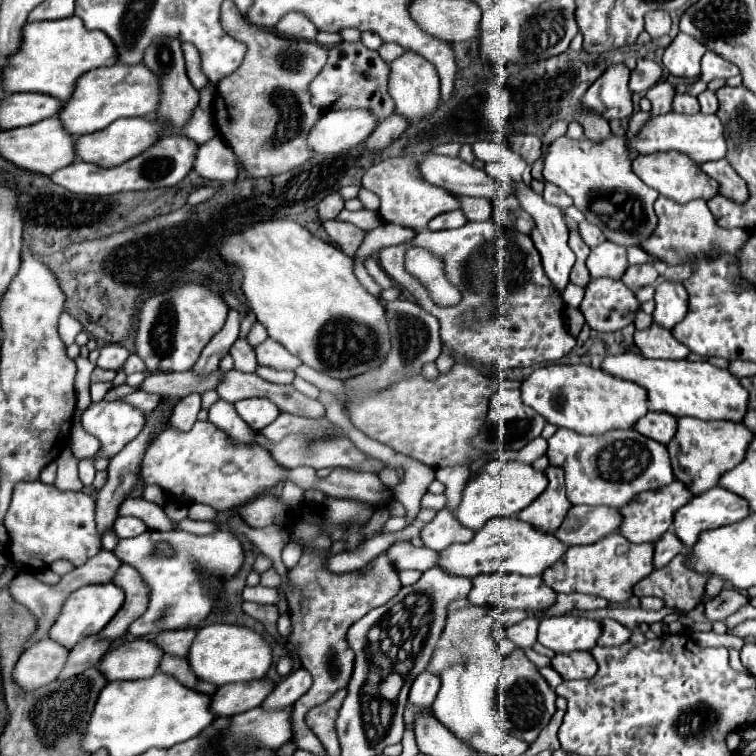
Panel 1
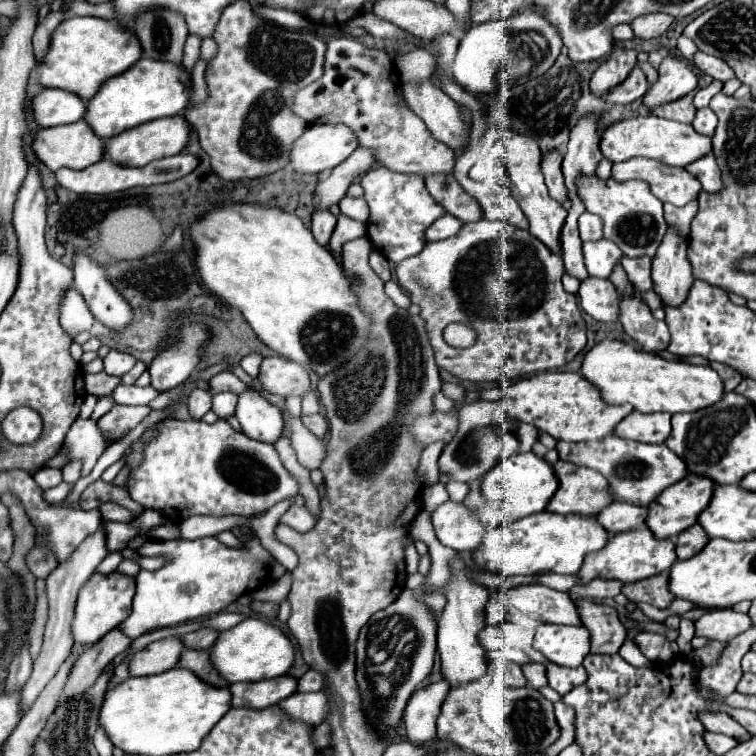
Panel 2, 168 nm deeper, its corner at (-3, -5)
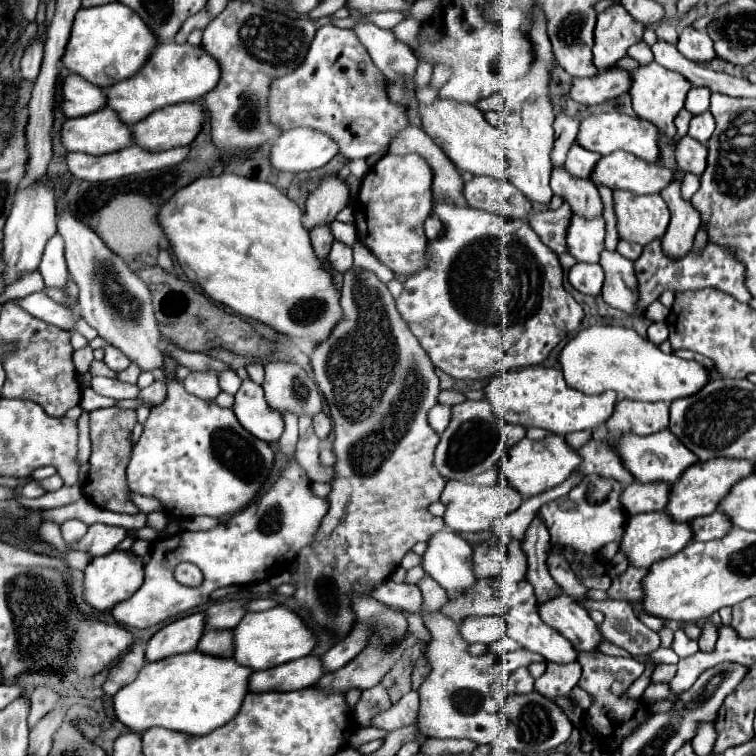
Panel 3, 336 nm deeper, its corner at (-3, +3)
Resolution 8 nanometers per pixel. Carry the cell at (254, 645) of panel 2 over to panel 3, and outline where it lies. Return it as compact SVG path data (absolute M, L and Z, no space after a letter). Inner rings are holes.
M275 606L265 612L247 612L245 618L233 628L233 640L235 662L251 670L269 670L273 666L309 656L317 642L313 632L303 624L303 620L283 606Z

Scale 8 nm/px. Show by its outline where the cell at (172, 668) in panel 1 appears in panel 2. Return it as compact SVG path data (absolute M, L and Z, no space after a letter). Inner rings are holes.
M183 650L181 660L179 660L177 666L189 668L191 672L195 672L207 684L221 686L221 676L217 674L217 670L209 662L211 662L209 650Z

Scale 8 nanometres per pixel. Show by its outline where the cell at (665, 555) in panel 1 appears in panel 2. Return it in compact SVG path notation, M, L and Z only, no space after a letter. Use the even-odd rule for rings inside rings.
M699 524L691 526L689 530L681 532L679 538L677 538L677 558L679 558L679 560L691 558L693 554L701 552L701 548L705 548L707 542L709 542L707 532L705 532Z

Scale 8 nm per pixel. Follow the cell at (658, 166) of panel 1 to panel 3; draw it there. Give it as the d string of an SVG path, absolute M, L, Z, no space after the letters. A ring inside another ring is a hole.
M617 150L597 162L591 180L597 180L611 190L623 188L633 194L653 194L661 192L669 182L675 182L677 174L661 164L649 164L643 158Z

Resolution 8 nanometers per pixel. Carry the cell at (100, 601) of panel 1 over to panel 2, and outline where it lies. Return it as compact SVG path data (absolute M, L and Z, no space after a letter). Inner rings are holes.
M111 572L111 574L93 574L89 582L81 588L77 606L75 606L75 620L73 620L73 638L79 644L93 644L101 640L109 630L117 628L131 610L131 600L135 596L135 578Z

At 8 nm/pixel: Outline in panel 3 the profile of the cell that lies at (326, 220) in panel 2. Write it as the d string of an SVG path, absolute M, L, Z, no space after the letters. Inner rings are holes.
M317 226L317 228L311 232L311 244L313 244L313 248L315 248L315 252L317 252L317 256L319 256L321 260L327 260L331 242L333 242L331 226Z

